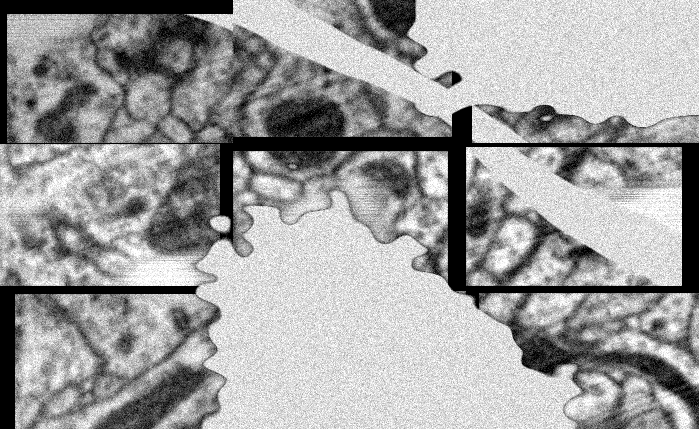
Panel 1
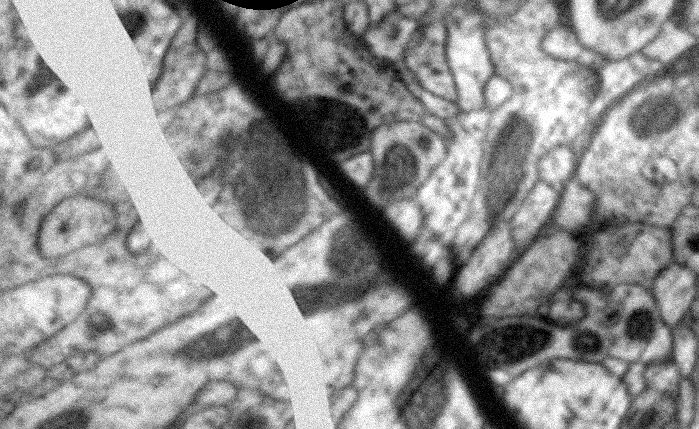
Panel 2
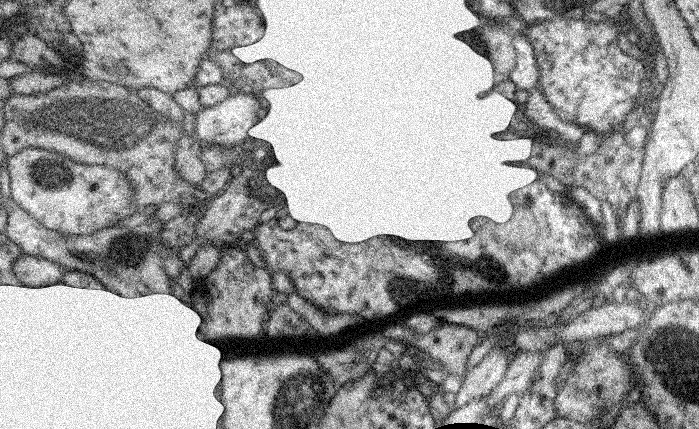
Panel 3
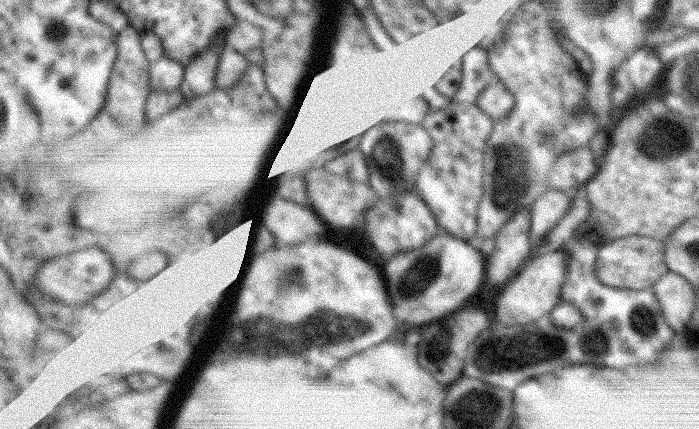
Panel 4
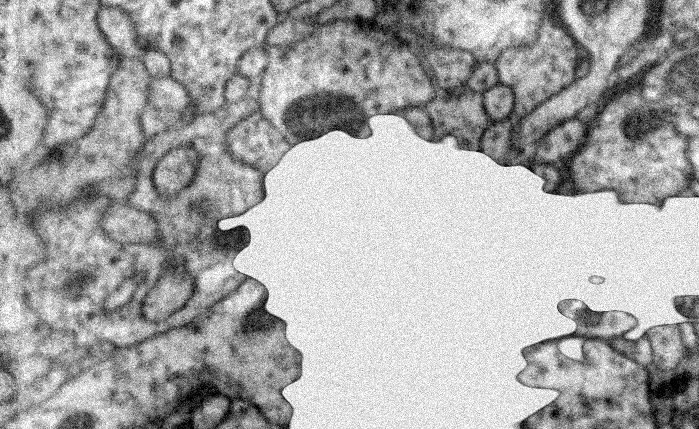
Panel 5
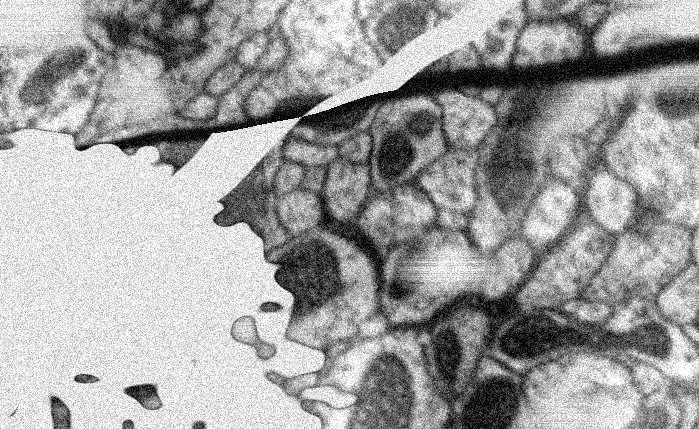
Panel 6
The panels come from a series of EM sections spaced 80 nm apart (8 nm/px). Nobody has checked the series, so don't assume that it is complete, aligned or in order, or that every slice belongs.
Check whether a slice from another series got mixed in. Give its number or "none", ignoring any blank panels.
3

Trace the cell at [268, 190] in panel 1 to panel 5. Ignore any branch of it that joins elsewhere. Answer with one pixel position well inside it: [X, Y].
[255, 141]

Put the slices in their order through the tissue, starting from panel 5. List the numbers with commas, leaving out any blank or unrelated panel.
5, 4, 2, 6, 1

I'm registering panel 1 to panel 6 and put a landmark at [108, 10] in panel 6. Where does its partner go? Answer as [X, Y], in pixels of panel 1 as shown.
[115, 43]

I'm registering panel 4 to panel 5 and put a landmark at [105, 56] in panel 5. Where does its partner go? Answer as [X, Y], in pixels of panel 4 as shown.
[105, 41]

